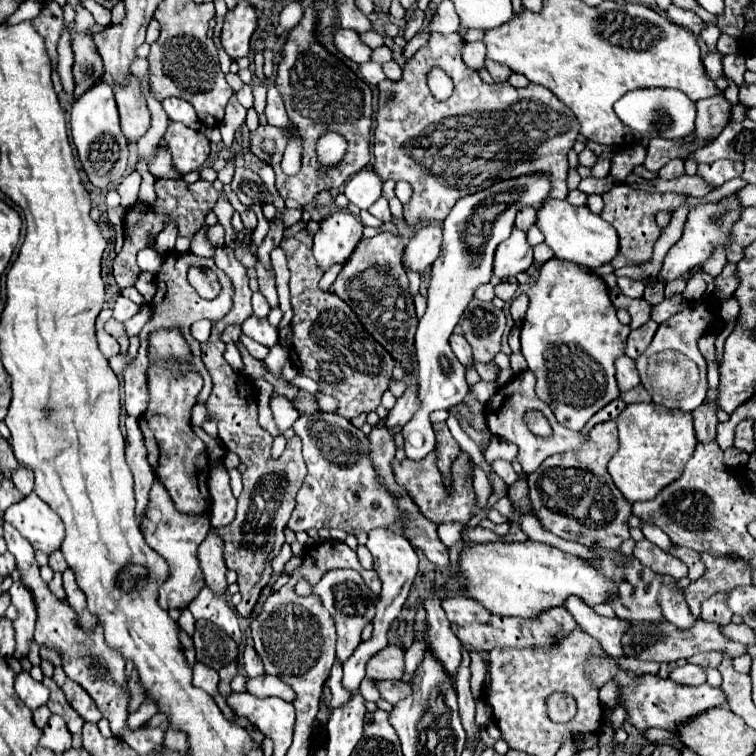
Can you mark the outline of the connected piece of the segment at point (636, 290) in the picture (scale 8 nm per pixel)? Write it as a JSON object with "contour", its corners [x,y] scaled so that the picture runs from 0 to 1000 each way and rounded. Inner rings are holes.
{"contour":[[[817,368],[817,381],[836,394],[847,394],[852,386],[852,376],[847,370],[836,370],[836,368]]]}

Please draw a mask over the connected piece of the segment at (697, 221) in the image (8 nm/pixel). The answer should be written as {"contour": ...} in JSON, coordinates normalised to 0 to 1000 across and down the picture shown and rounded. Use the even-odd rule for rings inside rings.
{"contour":[[[968,259],[959,261],[954,267],[947,270],[923,270],[923,272],[918,272],[918,275],[913,278],[913,283],[910,283],[910,294],[907,294],[907,299],[905,299],[902,315],[899,315],[899,317],[886,328],[886,333],[881,336],[881,344],[878,344],[873,368],[876,368],[878,373],[894,370],[894,368],[902,365],[910,354],[926,352],[931,344],[937,344],[947,325],[960,325],[960,320],[966,320],[966,302],[968,302],[968,296],[979,288],[979,280],[981,280],[981,275],[976,272],[976,267],[974,267]],[[947,290],[954,290],[954,300],[944,294]]]}

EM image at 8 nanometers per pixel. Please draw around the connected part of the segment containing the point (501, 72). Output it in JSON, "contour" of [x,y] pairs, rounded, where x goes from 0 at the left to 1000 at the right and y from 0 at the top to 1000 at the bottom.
{"contour":[[[643,79],[643,93],[648,95],[648,101],[651,101],[653,108],[669,108],[672,101],[677,98],[669,87],[661,87],[661,85],[651,82],[651,79]]]}

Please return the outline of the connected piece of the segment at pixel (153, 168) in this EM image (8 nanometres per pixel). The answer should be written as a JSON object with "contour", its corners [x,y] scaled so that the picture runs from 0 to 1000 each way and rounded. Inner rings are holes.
{"contour":[[[217,185],[209,188],[206,204],[198,212],[196,225],[198,225],[198,230],[204,235],[228,235],[228,238],[238,238],[241,235],[241,230],[228,220],[228,206],[222,204],[222,198],[217,198]]]}

